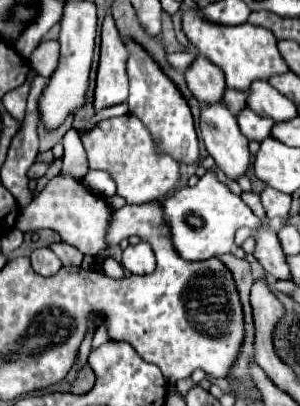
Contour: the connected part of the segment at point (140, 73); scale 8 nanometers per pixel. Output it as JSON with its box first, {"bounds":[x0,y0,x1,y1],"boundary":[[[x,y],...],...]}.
{"bounds":[127,42,199,164],"boundary":[[[129,42],[127,50],[129,50],[129,62],[127,62],[129,112],[141,116],[141,122],[149,128],[149,132],[159,142],[159,148],[163,152],[171,154],[175,160],[179,160],[183,164],[197,162],[199,160],[199,140],[197,140],[193,116],[191,116],[191,110],[185,102],[185,98],[139,44]]]}

